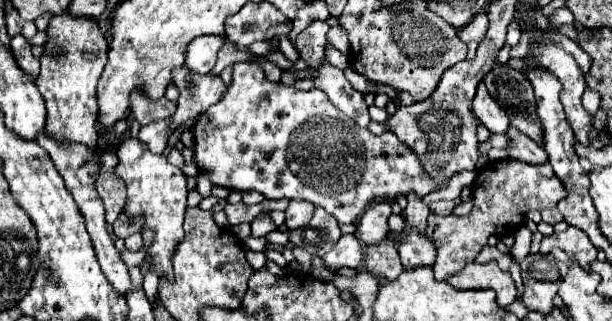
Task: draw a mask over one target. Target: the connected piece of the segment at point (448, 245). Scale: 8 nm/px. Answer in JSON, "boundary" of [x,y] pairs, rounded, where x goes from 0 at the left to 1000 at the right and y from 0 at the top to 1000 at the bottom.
{"boundary":[[[842,495],[822,502],[806,502],[796,520],[783,526],[776,570],[773,570],[773,651],[763,676],[745,676],[740,667],[730,673],[717,673],[703,664],[698,679],[696,732],[708,745],[711,769],[714,769],[714,813],[708,826],[711,844],[711,869],[714,875],[730,875],[737,857],[743,857],[747,844],[753,844],[766,813],[773,813],[779,801],[779,788],[796,763],[796,745],[802,732],[815,732],[825,738],[832,726],[838,726],[858,682],[858,670],[864,657],[891,657],[907,645],[917,620],[923,614],[923,583],[920,570],[907,551],[900,514],[861,514]]]}

